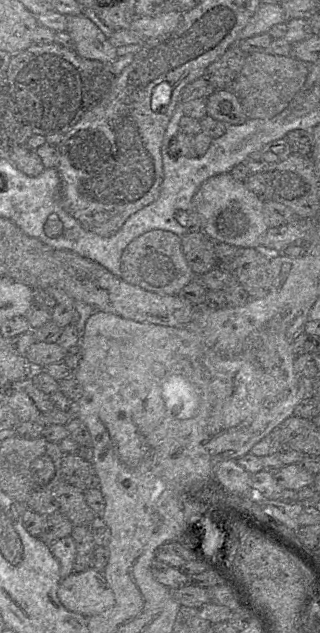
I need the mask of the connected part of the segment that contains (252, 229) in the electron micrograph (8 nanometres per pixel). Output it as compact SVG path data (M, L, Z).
M231 173L215 175L201 184L192 200L192 209L203 217L203 232L214 242L238 248L262 248L269 226L264 218L264 201Z

